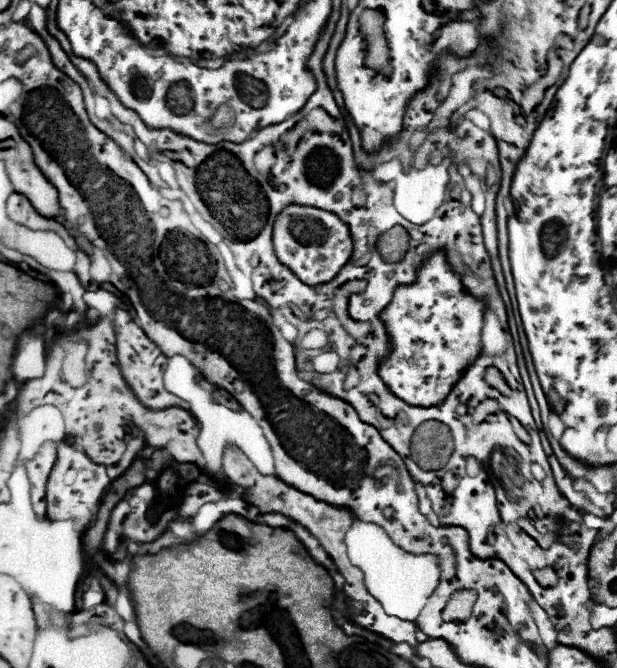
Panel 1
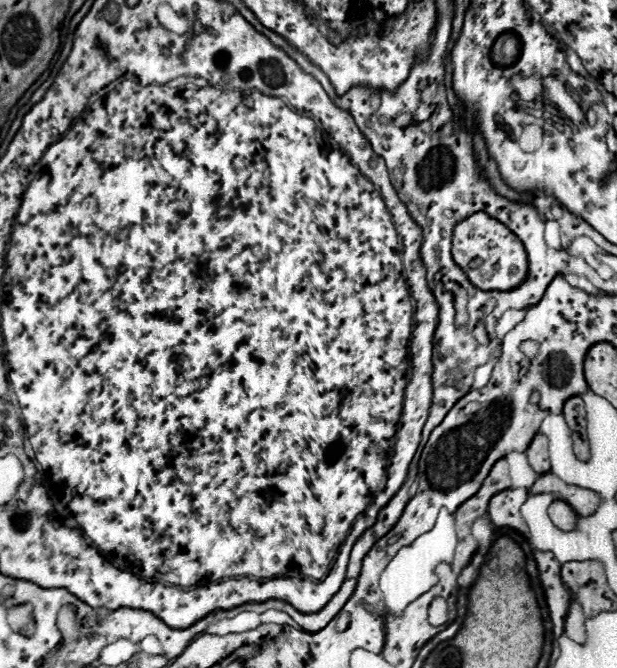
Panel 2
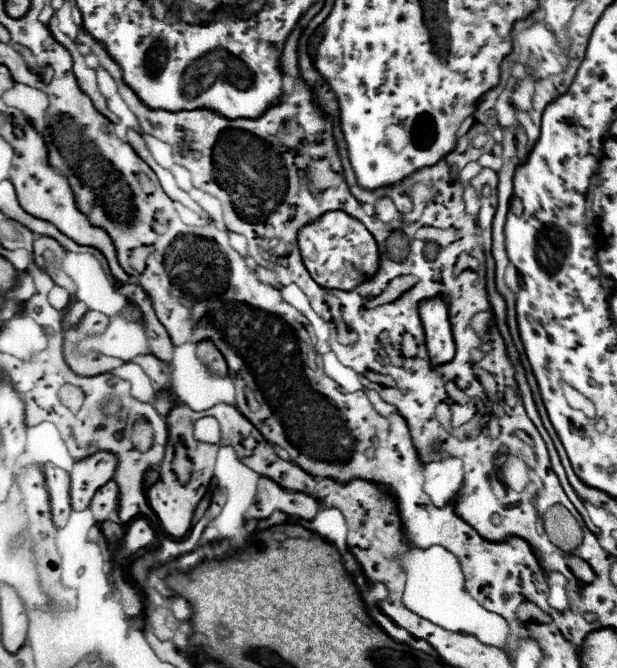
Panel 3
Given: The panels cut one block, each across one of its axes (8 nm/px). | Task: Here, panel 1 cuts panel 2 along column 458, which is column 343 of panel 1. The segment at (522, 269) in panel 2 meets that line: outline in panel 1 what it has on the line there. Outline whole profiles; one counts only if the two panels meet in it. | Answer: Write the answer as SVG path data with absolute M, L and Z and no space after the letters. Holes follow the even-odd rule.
M292 204L284 208L284 212L274 222L272 242L278 260L286 264L304 284L310 286L334 280L342 266L348 264L354 250L348 224L344 224L334 212Z

